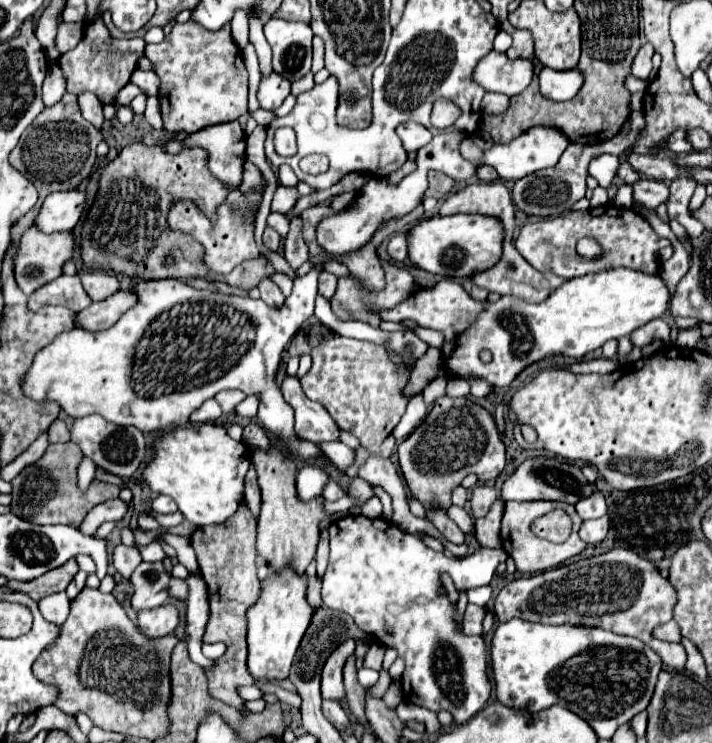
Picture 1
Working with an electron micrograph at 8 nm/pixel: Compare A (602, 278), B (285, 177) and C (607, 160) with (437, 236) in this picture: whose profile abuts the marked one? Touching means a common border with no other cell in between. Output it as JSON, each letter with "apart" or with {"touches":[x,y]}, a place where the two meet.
{"A":{"touches":[451,278]},"B":"apart","C":"apart"}

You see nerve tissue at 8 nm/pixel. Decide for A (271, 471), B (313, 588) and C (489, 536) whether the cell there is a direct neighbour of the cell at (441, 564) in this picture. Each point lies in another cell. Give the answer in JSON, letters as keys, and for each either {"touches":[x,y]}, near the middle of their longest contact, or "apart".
{"A":{"touches":[340,517]},"B":{"touches":[320,592]},"C":{"touches":[491,547]}}

